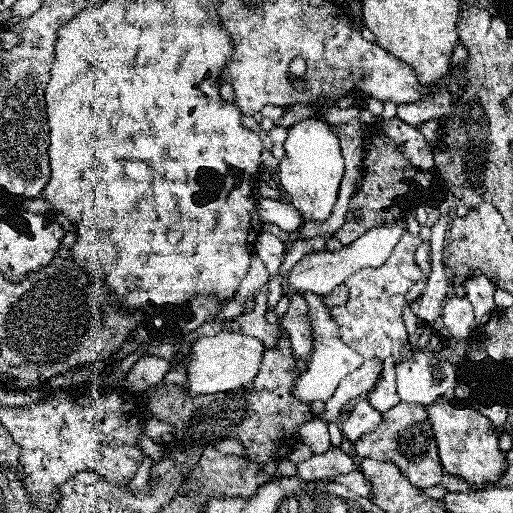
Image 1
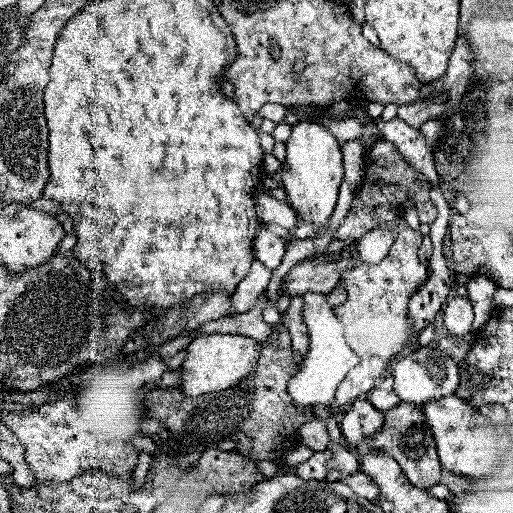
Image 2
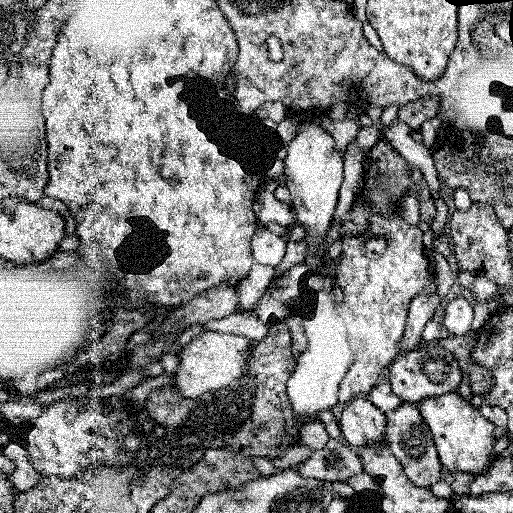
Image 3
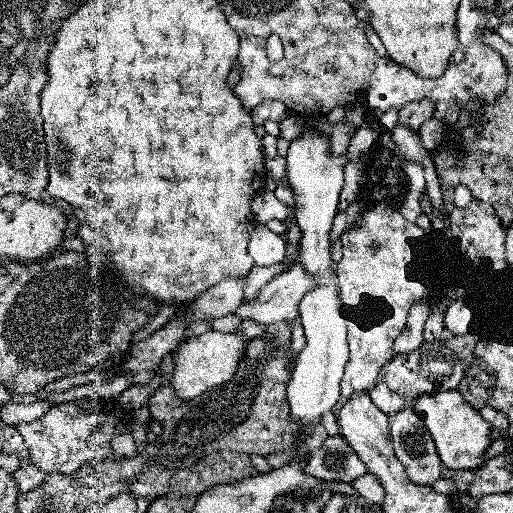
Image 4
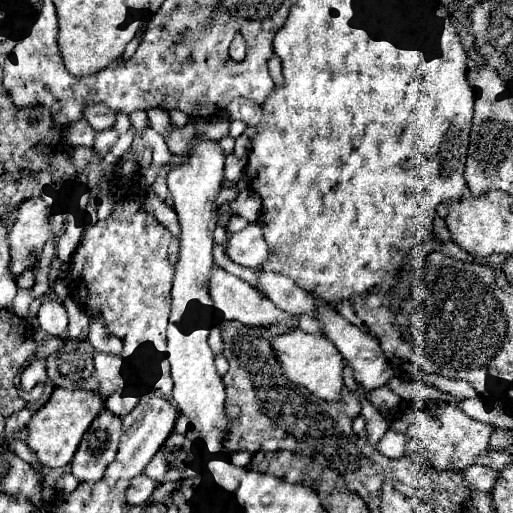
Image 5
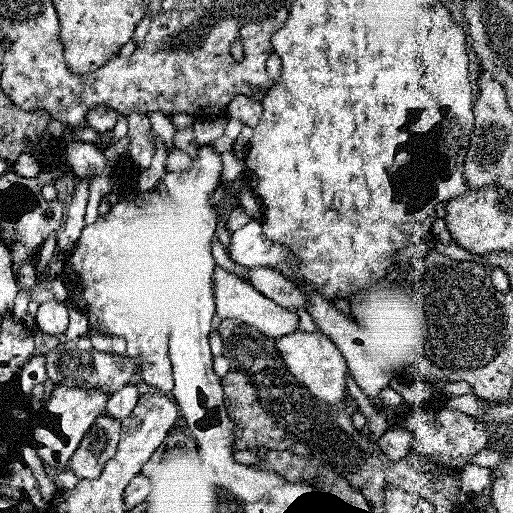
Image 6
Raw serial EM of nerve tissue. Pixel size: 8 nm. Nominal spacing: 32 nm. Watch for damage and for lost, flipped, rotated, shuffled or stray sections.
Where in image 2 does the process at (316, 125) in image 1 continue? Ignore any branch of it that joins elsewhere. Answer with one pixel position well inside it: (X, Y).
(313, 172)

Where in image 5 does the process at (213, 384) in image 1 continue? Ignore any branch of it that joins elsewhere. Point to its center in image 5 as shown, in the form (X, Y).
(308, 360)

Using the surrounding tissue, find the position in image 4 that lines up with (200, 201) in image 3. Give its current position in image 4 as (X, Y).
(200, 201)

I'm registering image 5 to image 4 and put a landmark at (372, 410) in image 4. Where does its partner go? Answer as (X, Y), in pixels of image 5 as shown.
(140, 410)

